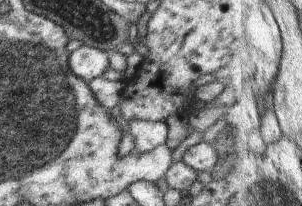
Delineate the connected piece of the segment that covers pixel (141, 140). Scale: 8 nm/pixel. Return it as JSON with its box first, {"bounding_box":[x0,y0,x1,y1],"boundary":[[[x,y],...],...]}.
{"bounding_box":[127,120,169,155],"boundary":[[[133,120],[129,122],[127,129],[135,136],[135,147],[129,154],[139,155],[166,144],[169,125],[156,120]]]}

